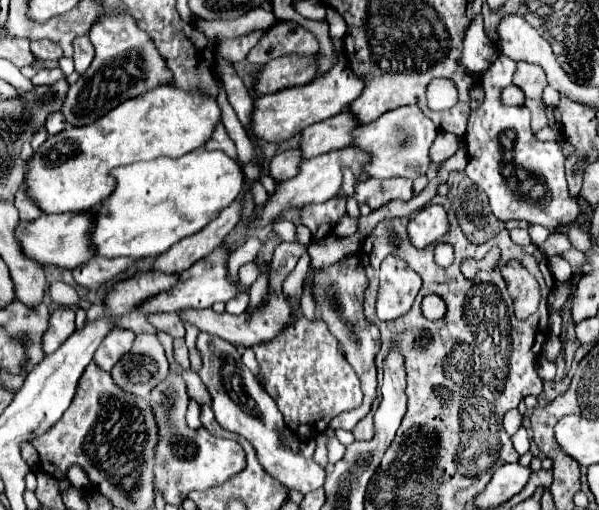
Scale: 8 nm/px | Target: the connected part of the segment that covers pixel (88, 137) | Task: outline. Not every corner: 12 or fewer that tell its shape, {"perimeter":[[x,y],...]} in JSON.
{"perimeter":[[156,86],[38,148],[46,214],[112,194],[112,170],[208,142],[222,110]]}

